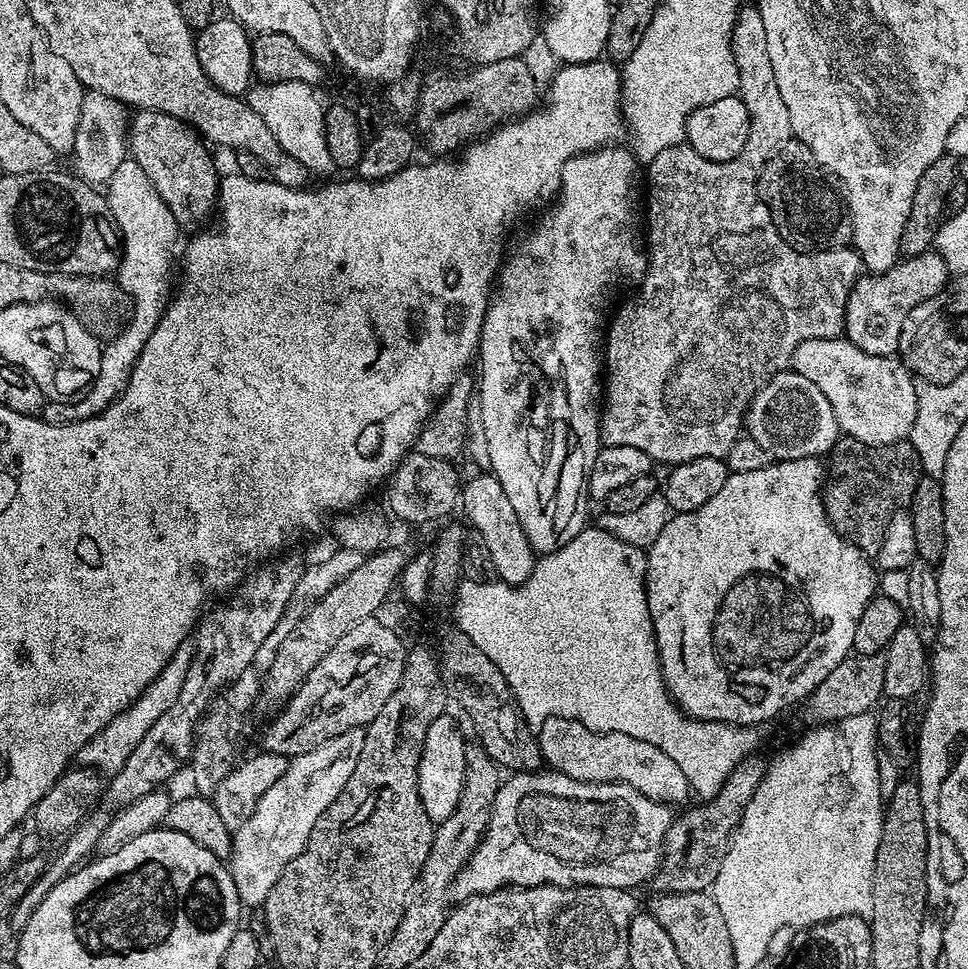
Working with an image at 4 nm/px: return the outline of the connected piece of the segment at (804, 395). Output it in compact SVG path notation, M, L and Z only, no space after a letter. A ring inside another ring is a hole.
M791 370L770 377L756 391L746 413L746 432L762 450L771 454L773 461L823 457L842 436L830 398L810 378Z

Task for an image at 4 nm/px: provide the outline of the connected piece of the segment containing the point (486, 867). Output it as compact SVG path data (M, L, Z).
M555 770L513 772L501 783L480 845L452 881L451 895L463 902L472 896L499 892L501 888L543 884L636 890L639 884L647 885L659 868L666 830L670 830L673 819L669 805L646 798L646 794L629 784L579 780Z

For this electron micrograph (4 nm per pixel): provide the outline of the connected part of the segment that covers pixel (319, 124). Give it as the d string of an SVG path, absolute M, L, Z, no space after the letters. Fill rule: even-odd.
M282 82L273 84L264 91L268 92L249 91L246 99L254 114L258 114L258 118L270 126L270 134L278 138L278 144L292 158L298 158L298 162L302 162L309 173L333 171L330 146L326 146L325 105L316 101L316 96L312 93L315 92L313 85L306 82Z

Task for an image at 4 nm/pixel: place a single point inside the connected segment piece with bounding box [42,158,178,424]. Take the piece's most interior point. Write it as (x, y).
(147, 229)

